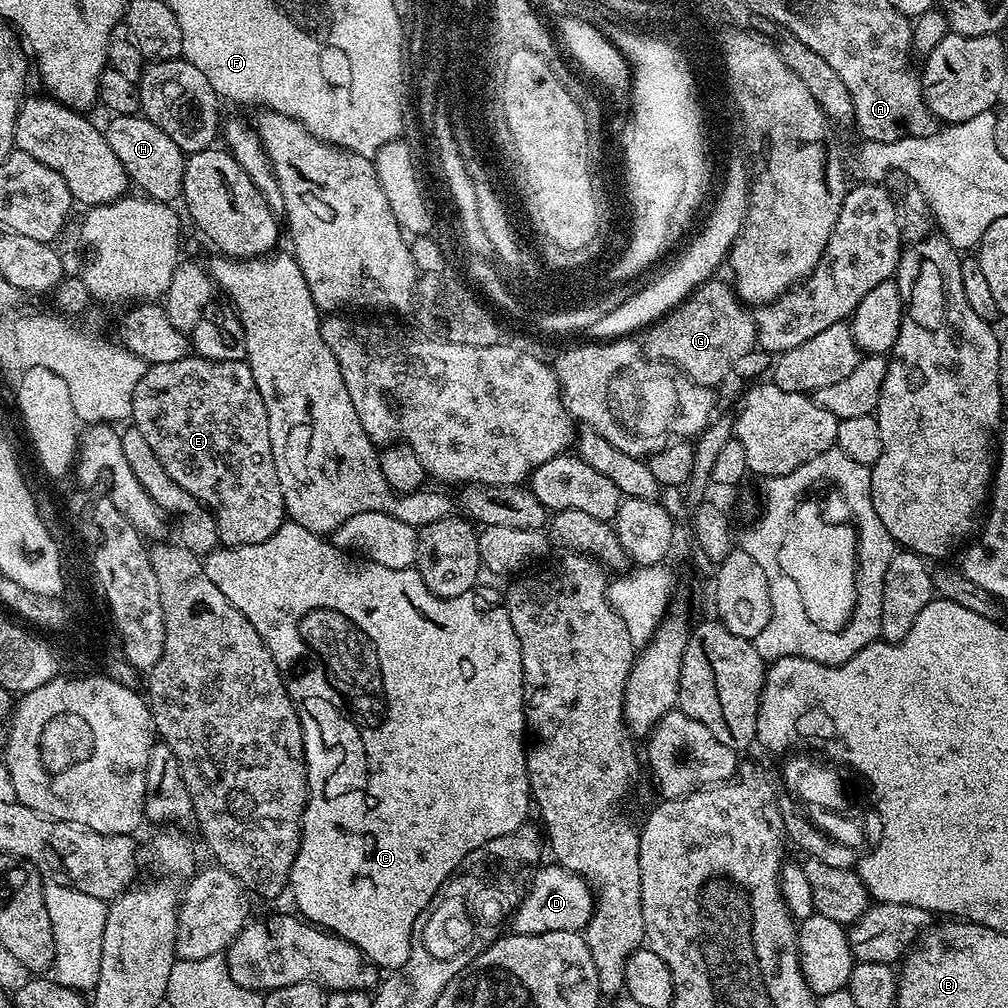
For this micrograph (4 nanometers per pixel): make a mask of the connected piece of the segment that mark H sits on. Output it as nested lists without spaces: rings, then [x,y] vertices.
[[[143,114],[135,116],[112,116],[109,119],[108,128],[103,129],[106,142],[114,154],[118,154],[118,160],[127,170],[129,177],[141,188],[139,191],[145,197],[161,202],[176,202],[181,199],[183,190],[183,172],[186,154],[154,122],[147,120]]]

